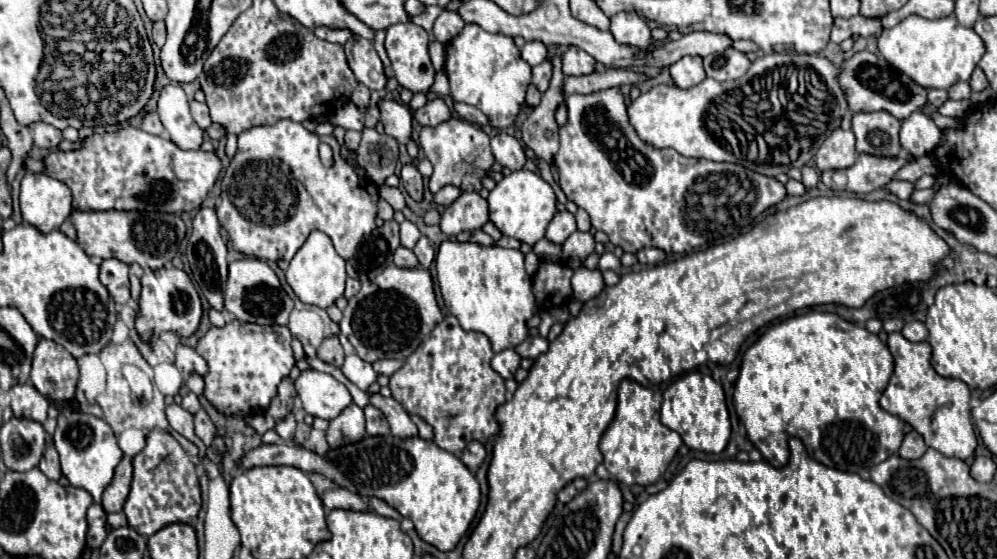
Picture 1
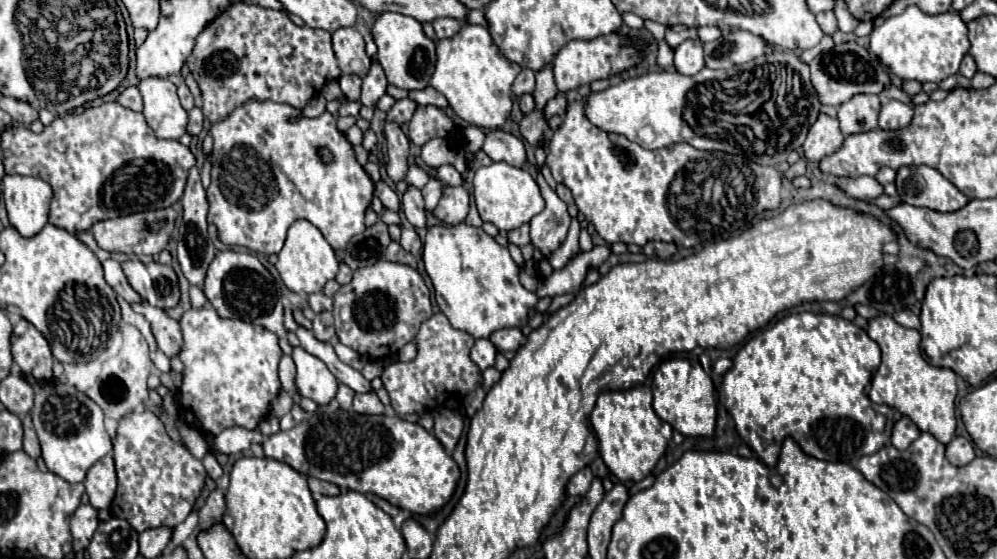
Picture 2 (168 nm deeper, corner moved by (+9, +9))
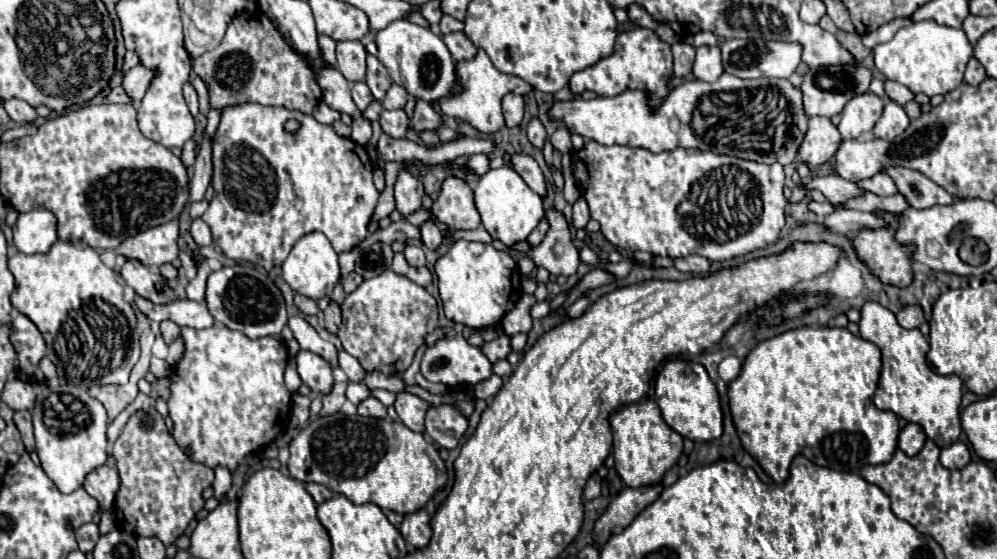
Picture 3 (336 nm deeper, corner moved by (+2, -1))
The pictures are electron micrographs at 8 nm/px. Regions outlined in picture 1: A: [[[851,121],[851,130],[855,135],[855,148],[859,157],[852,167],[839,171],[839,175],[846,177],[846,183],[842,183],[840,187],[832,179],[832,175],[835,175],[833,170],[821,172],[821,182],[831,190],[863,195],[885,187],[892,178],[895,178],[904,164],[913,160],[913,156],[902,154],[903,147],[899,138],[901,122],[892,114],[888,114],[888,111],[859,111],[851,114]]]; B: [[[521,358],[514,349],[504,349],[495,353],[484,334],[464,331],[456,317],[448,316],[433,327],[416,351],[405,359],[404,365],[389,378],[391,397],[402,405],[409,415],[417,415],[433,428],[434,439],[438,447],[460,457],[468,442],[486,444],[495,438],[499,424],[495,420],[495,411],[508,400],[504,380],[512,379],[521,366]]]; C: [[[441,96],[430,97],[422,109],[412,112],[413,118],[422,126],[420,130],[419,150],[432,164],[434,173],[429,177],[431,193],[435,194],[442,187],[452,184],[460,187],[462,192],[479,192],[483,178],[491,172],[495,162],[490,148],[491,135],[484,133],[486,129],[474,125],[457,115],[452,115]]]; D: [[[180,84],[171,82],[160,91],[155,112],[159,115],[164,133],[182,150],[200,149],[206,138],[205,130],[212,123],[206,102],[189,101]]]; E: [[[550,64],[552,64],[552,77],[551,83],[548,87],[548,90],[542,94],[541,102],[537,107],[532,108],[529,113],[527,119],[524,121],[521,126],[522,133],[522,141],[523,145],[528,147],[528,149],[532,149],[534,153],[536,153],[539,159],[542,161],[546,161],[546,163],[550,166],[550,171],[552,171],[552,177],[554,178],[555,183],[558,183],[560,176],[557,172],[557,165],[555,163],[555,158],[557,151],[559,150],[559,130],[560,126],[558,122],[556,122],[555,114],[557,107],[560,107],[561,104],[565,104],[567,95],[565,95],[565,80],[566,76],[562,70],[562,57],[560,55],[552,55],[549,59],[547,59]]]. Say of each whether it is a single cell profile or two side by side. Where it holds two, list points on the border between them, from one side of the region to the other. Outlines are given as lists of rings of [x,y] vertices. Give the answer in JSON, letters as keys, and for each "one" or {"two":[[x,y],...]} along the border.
{"A":{"two":[[859,154],[863,152],[878,154],[884,157],[894,157],[902,154]]},"B":{"two":[[495,353],[490,359],[490,365],[503,380]]},"C":{"two":[[451,114],[447,119],[433,126],[422,126]]},"D":{"two":[[189,101],[188,108],[193,120],[204,130]]},"E":"one"}

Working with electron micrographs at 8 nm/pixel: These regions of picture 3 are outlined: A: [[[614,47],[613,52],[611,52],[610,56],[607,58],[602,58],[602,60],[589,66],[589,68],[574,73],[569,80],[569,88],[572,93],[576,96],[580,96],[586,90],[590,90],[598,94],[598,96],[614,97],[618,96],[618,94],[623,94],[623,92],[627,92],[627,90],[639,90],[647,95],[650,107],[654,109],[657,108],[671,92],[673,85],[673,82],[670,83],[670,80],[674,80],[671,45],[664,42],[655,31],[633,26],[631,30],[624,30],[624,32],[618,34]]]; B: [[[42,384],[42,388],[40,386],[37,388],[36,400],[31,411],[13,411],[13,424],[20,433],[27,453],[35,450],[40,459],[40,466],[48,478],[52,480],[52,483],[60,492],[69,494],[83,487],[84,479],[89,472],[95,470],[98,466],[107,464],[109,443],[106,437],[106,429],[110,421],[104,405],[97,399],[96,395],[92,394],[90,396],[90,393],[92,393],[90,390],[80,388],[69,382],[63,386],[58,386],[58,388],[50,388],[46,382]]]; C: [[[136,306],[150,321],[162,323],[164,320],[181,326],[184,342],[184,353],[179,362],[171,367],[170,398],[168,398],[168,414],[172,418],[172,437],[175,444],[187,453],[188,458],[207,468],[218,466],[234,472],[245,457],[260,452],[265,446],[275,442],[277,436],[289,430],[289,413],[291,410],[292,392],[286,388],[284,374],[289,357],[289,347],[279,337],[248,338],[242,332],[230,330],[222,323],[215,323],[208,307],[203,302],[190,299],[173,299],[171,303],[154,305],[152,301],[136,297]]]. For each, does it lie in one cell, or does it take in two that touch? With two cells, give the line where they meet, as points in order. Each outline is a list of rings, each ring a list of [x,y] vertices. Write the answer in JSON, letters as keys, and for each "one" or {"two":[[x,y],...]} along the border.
{"A":"one","B":{"two":[[31,411],[32,430],[35,449]]},"C":{"two":[[215,323],[212,326],[201,329],[189,326],[181,327]]}}

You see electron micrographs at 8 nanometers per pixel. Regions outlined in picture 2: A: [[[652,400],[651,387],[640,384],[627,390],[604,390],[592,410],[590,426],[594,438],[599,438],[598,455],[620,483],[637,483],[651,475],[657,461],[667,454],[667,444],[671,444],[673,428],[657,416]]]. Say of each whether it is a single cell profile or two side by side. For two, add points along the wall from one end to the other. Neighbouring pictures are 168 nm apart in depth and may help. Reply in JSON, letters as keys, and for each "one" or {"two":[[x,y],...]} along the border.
{"A":"one"}

